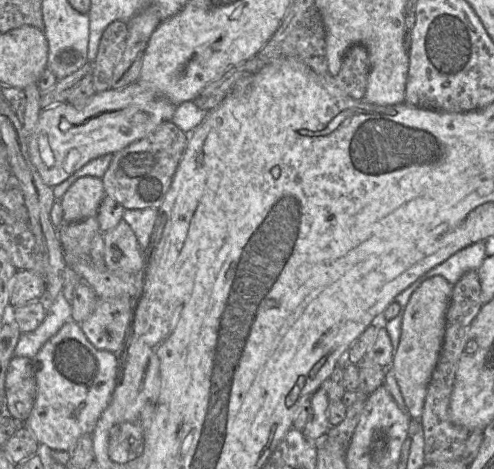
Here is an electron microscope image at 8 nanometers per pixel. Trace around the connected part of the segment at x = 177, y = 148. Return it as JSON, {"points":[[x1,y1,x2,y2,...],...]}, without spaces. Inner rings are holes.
{"points":[[172,121,164,122,146,137,131,143,113,155,101,178,104,191,125,209,159,209,187,146,188,134]]}

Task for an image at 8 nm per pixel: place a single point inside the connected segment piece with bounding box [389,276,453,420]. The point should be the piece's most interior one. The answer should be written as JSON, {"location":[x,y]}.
{"location":[424,319]}

